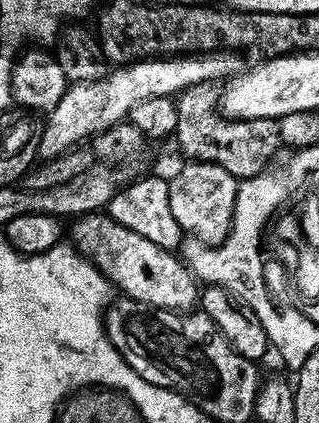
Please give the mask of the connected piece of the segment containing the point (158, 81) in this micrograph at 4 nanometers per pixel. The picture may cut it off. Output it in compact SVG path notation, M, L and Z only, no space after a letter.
M227 49L199 55L140 59L137 63L117 66L100 79L73 83L62 97L62 101L58 101L56 108L47 112L39 158L56 159L59 155L66 154L71 147L78 146L83 139L91 140L114 124L125 122L130 109L138 105L138 101L146 101L150 97L175 97L185 88L198 83L235 76L242 67L240 59L241 56L237 52Z

